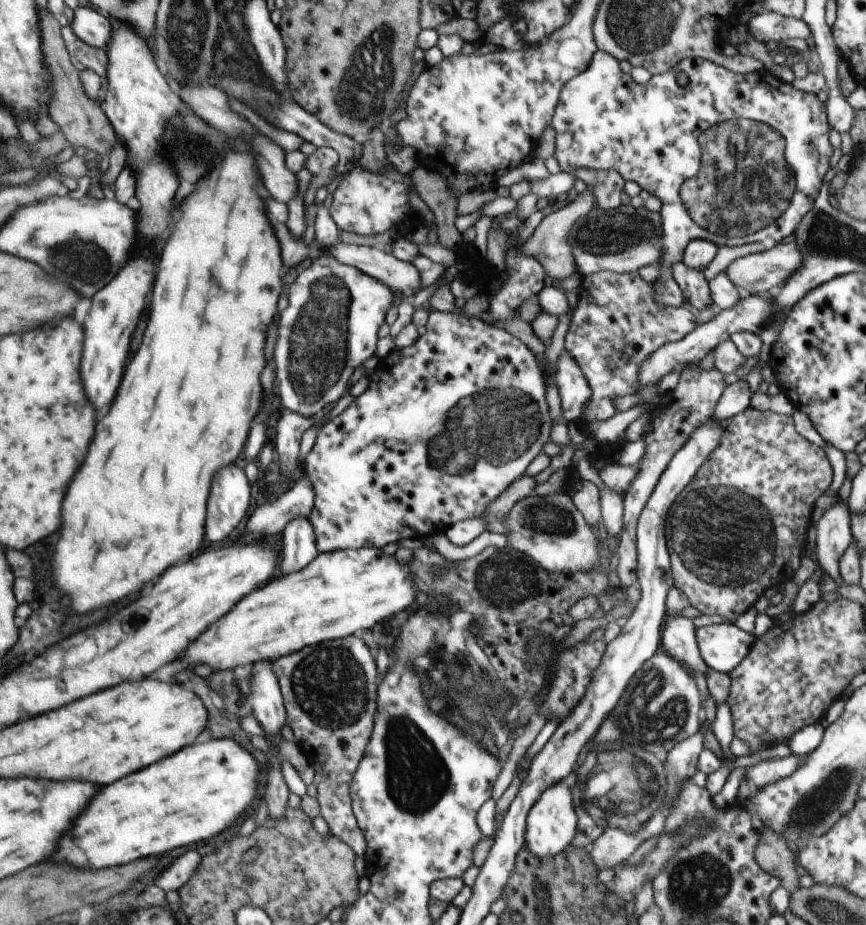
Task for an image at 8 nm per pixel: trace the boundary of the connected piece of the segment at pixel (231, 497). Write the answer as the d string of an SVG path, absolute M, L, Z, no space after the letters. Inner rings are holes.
M231 464L229 468L221 468L217 474L217 480L213 482L213 492L209 498L209 512L207 512L207 540L211 542L223 542L231 536L231 532L243 522L247 512L255 508L255 496L251 492L251 484L247 474L241 466Z

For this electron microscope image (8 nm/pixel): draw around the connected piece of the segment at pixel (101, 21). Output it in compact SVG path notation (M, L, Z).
M77 7L74 10L71 28L83 42L93 48L106 50L113 27L115 22L111 18L105 18L101 12L93 11L93 8Z

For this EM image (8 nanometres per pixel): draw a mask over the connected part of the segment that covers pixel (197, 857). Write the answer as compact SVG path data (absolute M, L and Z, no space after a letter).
M194 849L187 851L177 857L157 878L154 884L168 890L178 891L199 868L202 861L202 854Z

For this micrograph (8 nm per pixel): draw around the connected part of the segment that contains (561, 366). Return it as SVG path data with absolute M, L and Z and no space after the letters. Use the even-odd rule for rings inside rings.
M568 354L567 357L563 355L558 357L553 376L557 384L562 418L567 423L579 422L592 396L592 390L589 389L584 373Z

